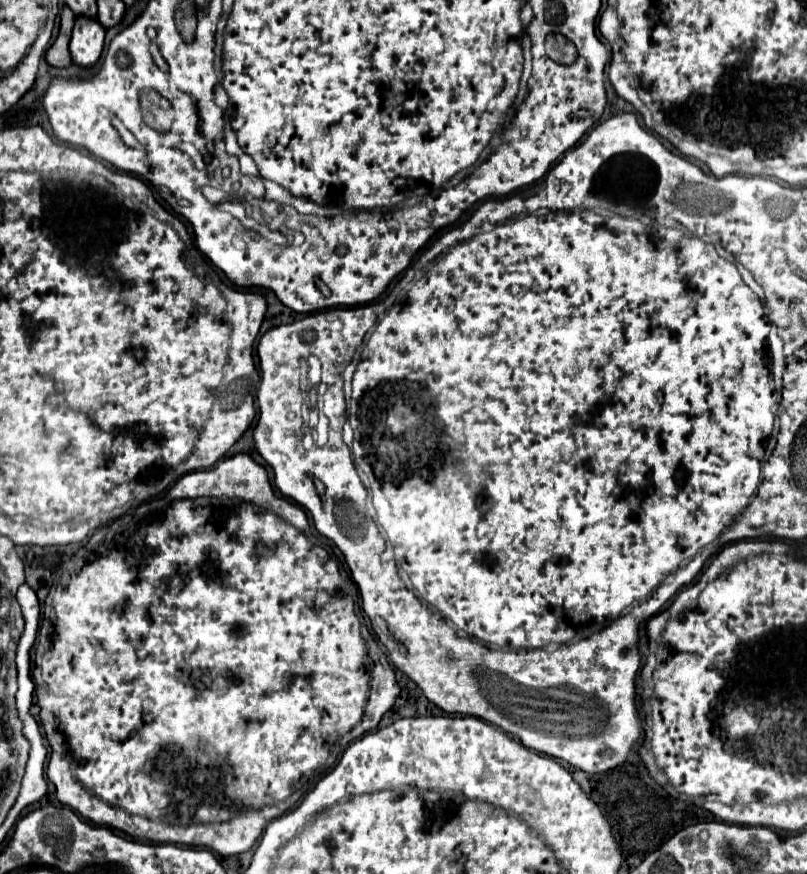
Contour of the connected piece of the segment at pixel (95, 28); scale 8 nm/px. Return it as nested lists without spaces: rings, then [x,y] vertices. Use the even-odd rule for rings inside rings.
[[[77,16],[73,26],[73,36],[69,42],[73,62],[81,68],[95,66],[103,52],[103,38],[105,38],[105,30],[97,20]]]

